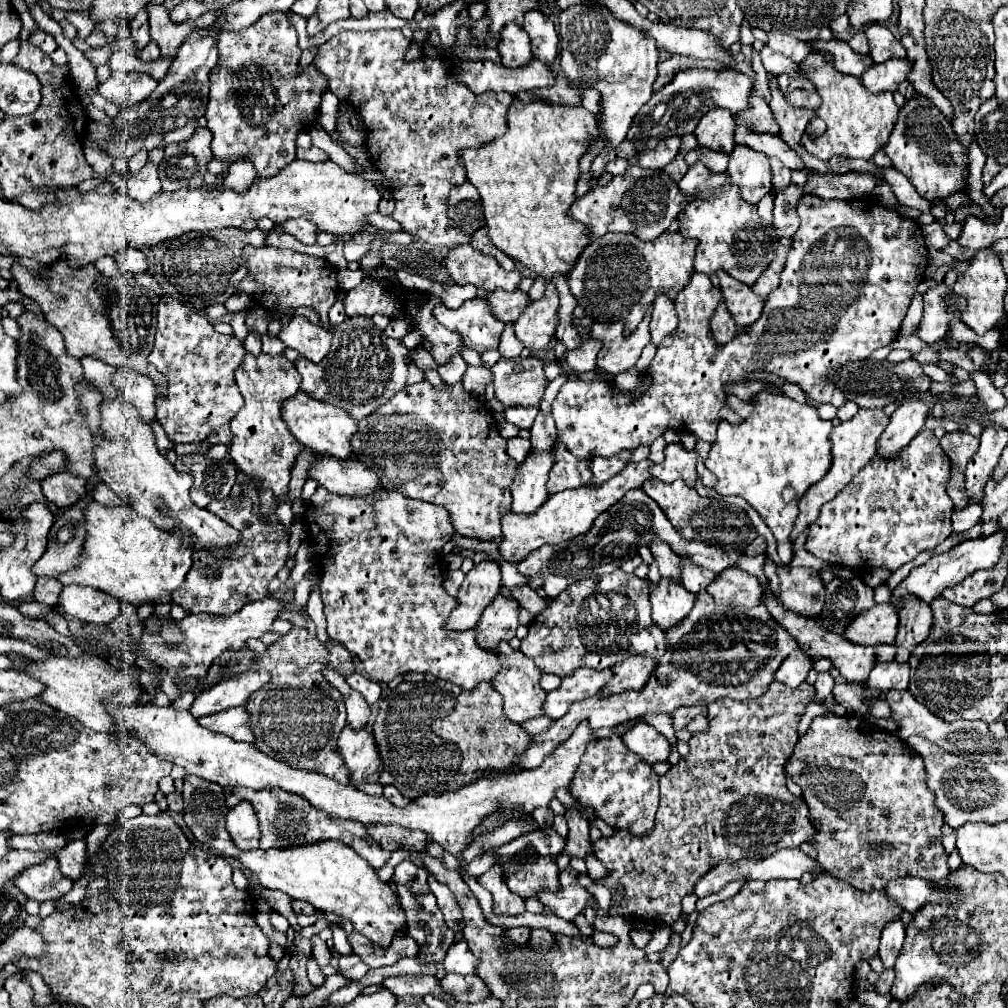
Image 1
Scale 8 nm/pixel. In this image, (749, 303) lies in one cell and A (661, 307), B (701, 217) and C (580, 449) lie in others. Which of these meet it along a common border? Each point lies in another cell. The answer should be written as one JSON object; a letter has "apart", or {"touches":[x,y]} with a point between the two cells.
{"A":"apart","B":{"touches":[739,280]},"C":{"touches":[759,317]}}

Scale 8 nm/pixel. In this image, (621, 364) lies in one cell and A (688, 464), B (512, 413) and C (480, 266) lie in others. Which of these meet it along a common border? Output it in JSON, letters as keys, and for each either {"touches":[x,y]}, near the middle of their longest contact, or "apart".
{"A":"apart","B":"apart","C":"apart"}

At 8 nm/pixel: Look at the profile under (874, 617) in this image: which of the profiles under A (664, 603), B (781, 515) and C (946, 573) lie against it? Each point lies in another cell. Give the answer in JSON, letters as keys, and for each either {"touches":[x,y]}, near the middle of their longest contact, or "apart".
{"A":"apart","B":"apart","C":{"touches":[893,608]}}

